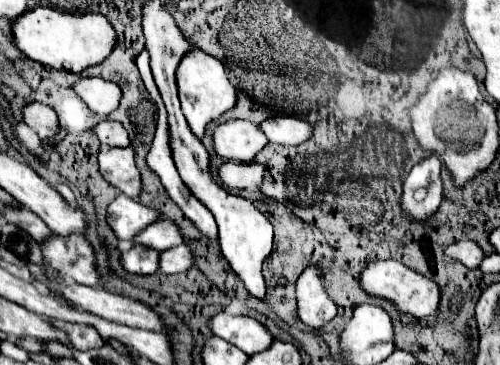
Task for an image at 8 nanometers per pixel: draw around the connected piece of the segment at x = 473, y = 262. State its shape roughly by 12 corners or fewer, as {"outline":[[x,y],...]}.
{"outline":[[458,241],[444,255],[476,269],[484,259],[474,241]]}

